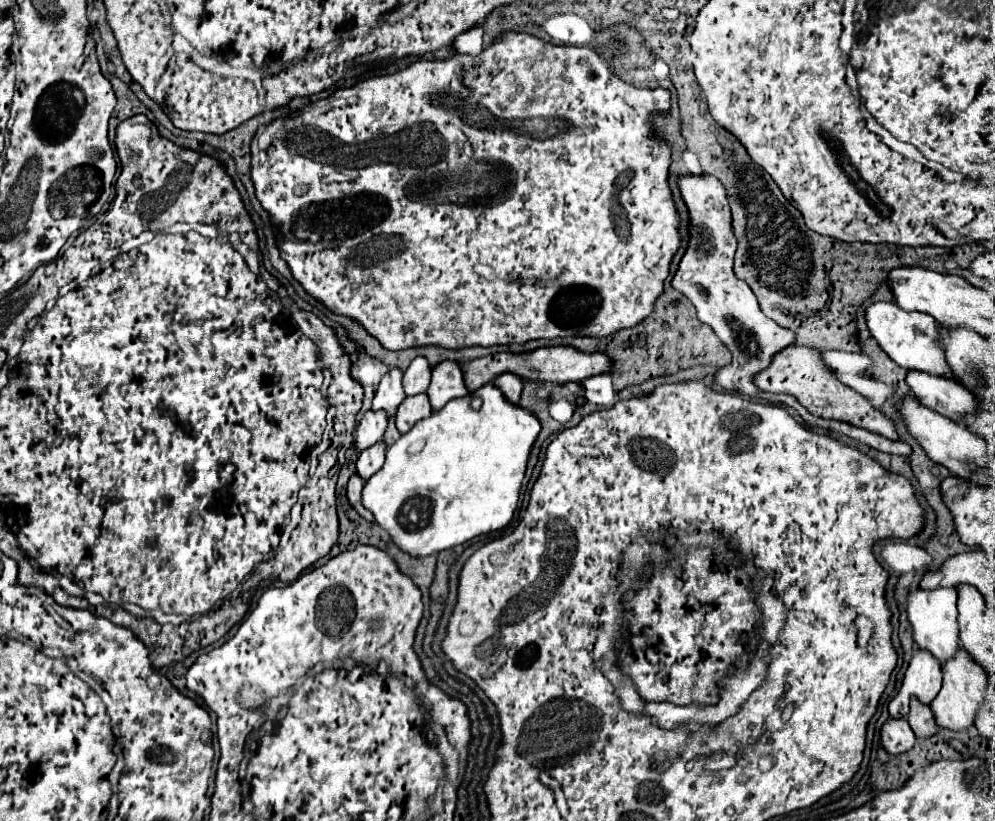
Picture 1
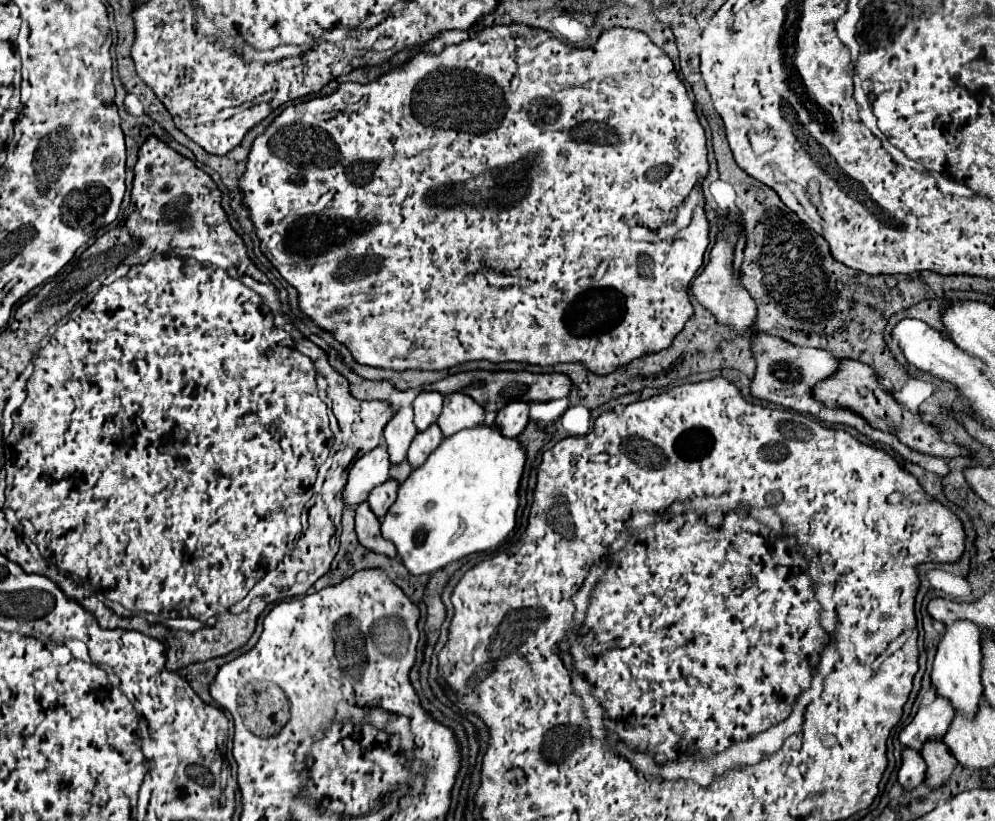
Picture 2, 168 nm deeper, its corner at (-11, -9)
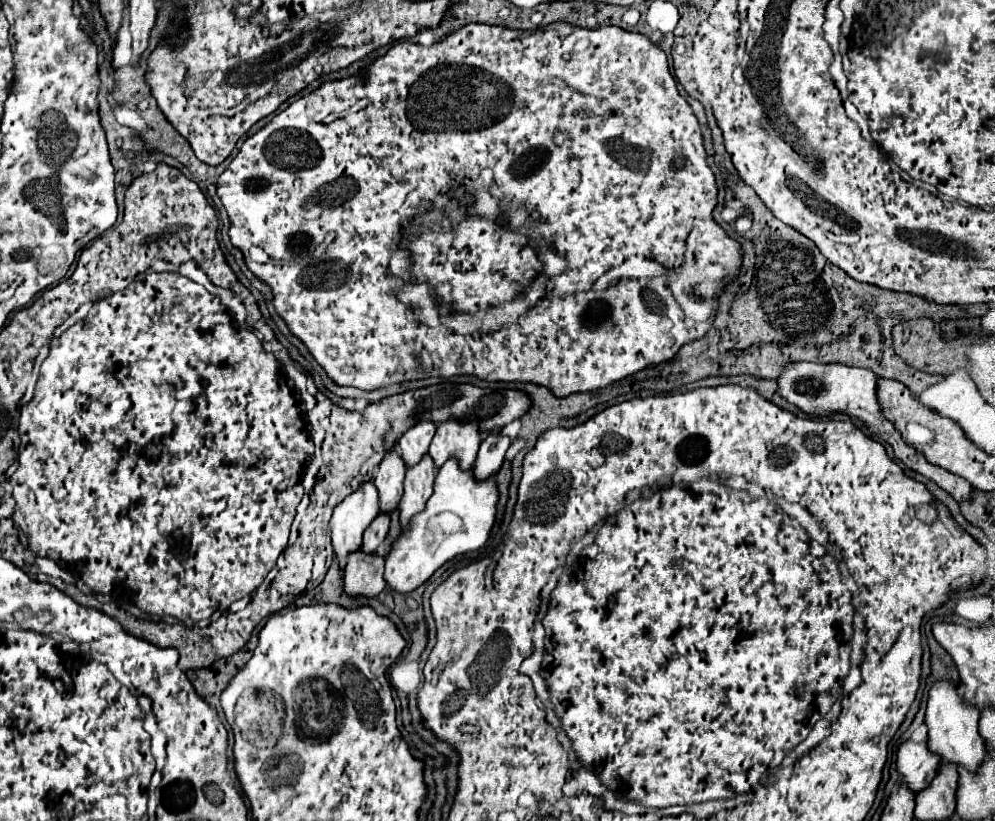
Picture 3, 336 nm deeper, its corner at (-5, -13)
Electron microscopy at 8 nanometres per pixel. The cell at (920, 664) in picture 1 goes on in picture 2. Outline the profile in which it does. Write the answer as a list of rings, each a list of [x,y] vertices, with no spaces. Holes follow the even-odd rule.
[[[934,695],[934,701],[920,707],[916,717],[902,729],[900,743],[904,747],[922,749],[922,745],[928,737],[936,737],[936,739],[944,737],[952,717],[954,717],[954,713],[952,713],[952,707],[948,705],[948,701],[944,701],[944,697]]]

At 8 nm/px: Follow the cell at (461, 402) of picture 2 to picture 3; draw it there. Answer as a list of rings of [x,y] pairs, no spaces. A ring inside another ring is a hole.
[[[450,419],[436,427],[436,435],[432,439],[428,455],[432,457],[436,469],[440,469],[440,465],[444,465],[450,457],[454,457],[458,465],[462,465],[462,469],[470,469],[474,465],[478,445],[478,425]]]

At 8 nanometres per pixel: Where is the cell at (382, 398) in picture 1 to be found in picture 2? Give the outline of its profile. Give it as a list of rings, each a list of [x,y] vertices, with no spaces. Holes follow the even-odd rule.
[[[400,407],[392,421],[384,427],[384,441],[388,445],[390,461],[400,463],[406,459],[406,451],[410,447],[410,441],[416,435],[416,425],[412,421],[412,407]]]

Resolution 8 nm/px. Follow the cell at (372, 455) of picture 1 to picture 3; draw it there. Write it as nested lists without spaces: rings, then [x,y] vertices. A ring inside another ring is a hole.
[[[378,515],[372,525],[366,529],[364,533],[364,543],[362,543],[362,551],[366,553],[376,553],[376,549],[380,547],[380,543],[386,539],[388,535],[388,525],[390,525],[390,517],[388,515]]]

